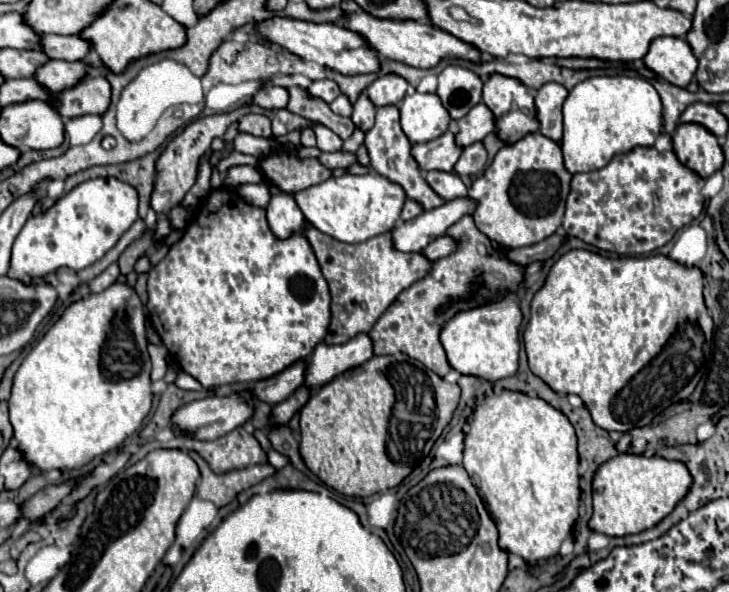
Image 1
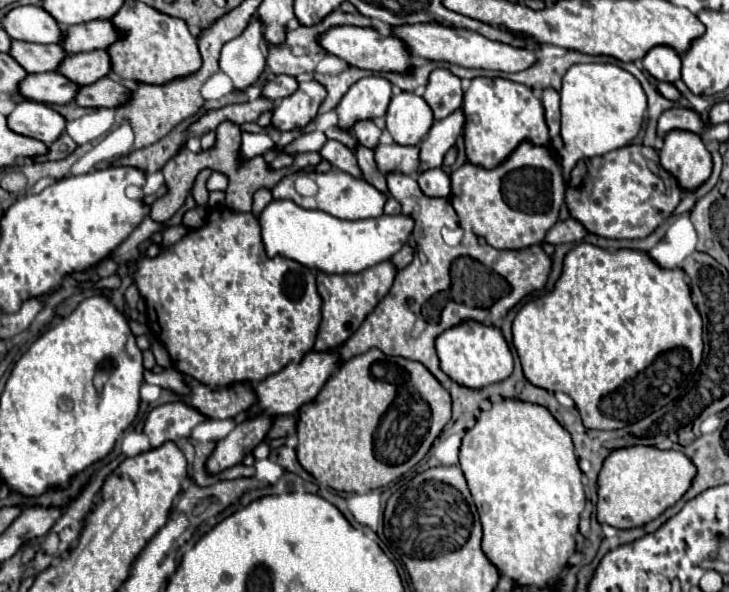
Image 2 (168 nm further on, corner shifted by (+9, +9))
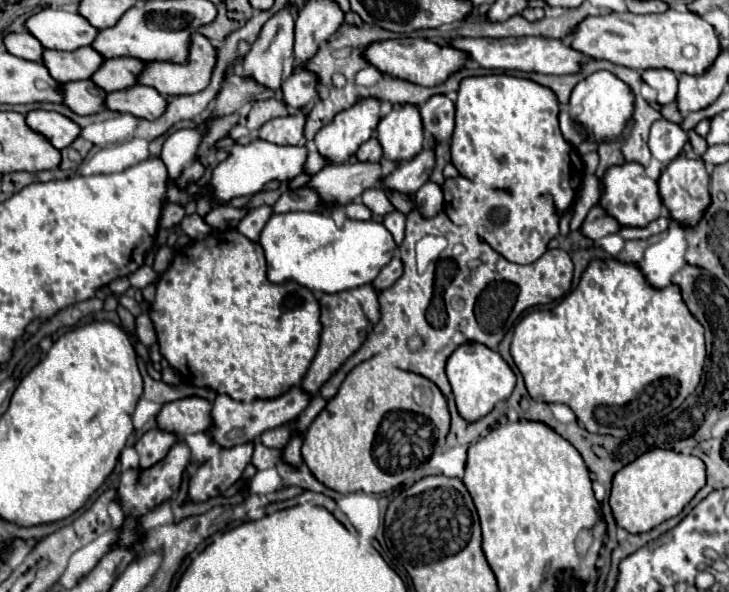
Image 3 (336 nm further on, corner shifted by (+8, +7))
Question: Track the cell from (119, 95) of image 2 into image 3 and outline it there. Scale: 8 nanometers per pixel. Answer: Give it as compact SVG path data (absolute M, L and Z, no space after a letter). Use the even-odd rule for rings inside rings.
M134 85L124 91L108 93L106 105L112 111L120 113L132 113L140 119L158 119L164 113L164 107L168 107L168 99L160 95L154 87L146 85Z

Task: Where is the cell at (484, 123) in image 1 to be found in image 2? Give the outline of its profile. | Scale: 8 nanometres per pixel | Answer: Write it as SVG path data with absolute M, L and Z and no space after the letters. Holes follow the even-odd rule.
M457 109L449 117L435 121L427 139L421 143L419 171L431 169L431 167L441 167L445 153L455 145L457 137L463 133L463 129L465 129L463 109Z

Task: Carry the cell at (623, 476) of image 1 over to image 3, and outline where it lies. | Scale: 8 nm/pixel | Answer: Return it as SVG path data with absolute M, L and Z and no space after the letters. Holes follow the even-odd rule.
M652 449L614 475L610 507L618 527L624 527L630 533L644 533L676 517L704 483L706 465L702 459L672 449Z

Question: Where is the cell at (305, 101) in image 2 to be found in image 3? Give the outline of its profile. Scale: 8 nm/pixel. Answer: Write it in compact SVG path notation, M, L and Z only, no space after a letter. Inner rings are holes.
M288 115L268 121L260 131L258 137L276 145L302 145L304 143L304 115Z

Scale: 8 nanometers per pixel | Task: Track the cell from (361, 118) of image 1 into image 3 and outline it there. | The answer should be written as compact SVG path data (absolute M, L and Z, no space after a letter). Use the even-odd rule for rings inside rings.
M370 137L366 143L362 143L356 157L358 157L358 161L366 161L366 163L380 163L382 161L382 147L380 147L378 139Z

